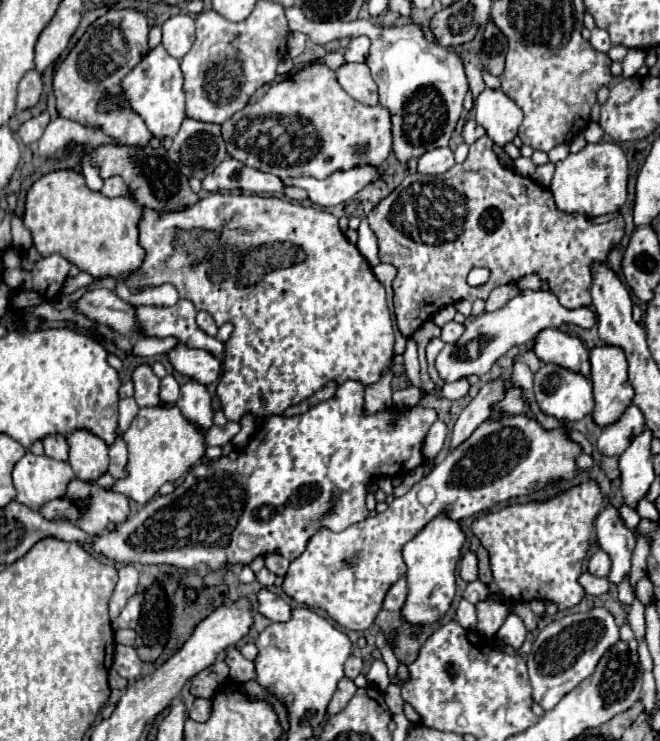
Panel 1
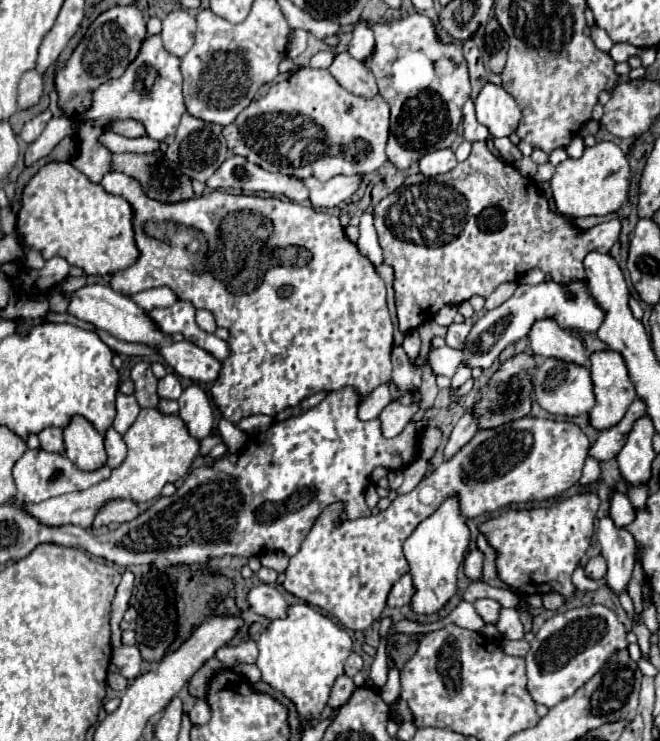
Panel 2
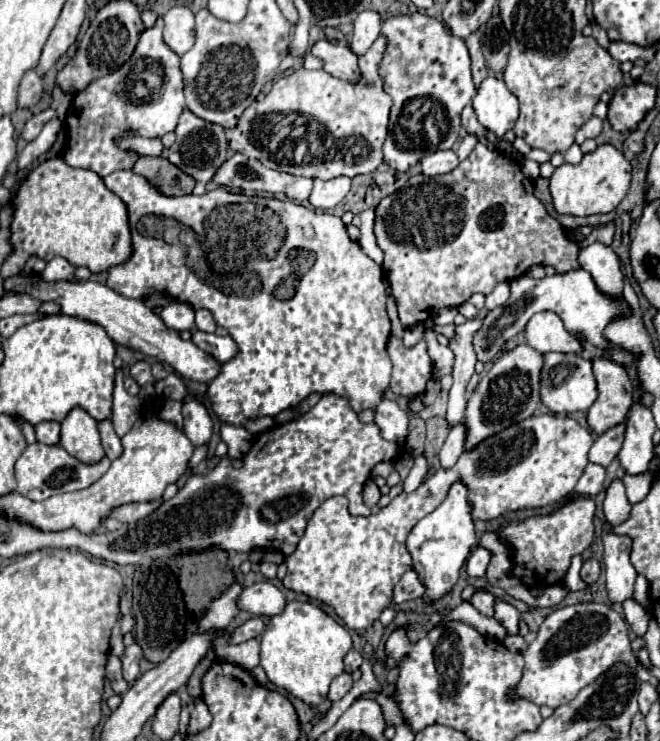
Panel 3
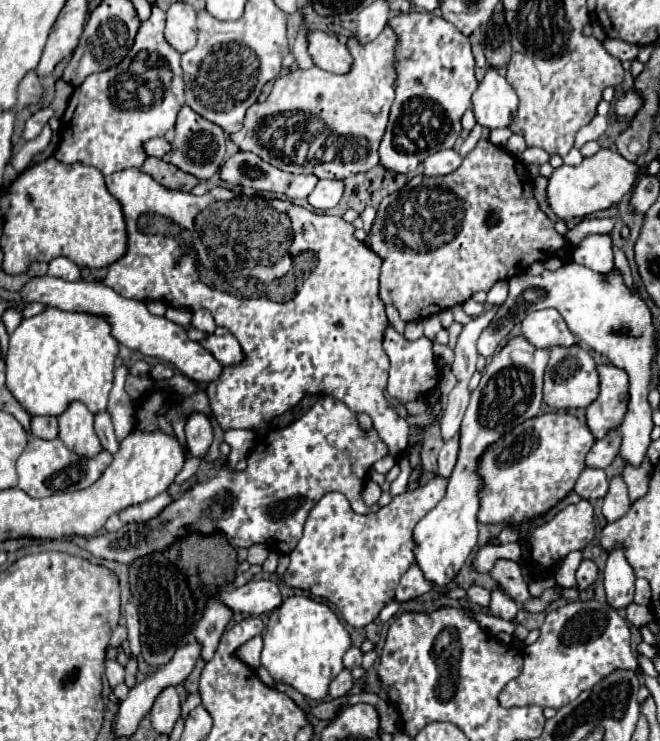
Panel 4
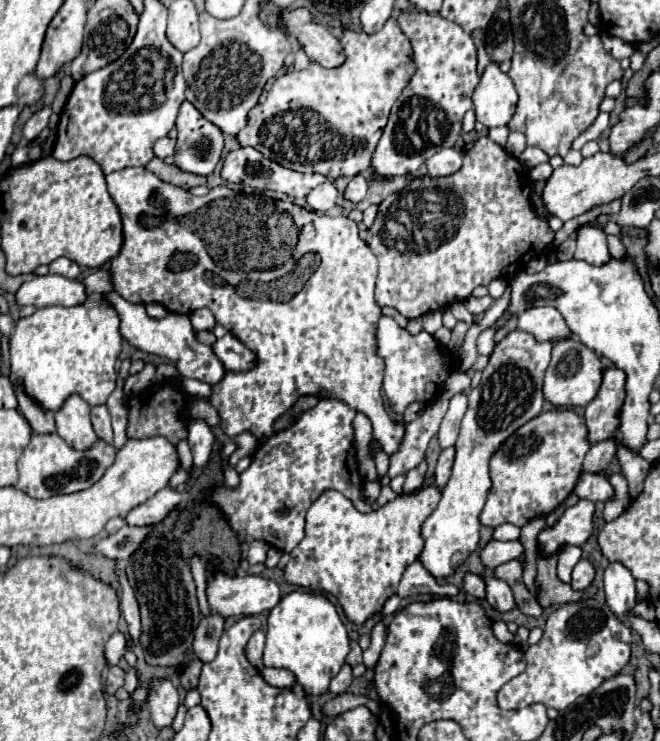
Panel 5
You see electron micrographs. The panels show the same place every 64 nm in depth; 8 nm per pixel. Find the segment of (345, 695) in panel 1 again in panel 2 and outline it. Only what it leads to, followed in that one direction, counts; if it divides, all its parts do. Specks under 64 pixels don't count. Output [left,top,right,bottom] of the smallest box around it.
[328,674,356,708]

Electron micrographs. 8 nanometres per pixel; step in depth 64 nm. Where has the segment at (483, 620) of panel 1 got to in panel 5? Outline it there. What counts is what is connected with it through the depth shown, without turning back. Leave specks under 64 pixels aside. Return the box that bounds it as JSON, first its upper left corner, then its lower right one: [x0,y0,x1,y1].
[464,572,484,598]

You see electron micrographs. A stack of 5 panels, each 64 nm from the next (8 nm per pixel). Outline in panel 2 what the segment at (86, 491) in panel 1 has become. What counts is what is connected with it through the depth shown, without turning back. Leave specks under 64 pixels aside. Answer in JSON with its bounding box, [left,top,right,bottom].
[92,500,144,528]

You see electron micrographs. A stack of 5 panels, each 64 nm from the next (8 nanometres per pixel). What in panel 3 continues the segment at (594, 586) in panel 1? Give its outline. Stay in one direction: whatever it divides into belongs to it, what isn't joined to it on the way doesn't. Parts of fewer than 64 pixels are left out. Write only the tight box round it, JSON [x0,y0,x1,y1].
[562,556,586,590]

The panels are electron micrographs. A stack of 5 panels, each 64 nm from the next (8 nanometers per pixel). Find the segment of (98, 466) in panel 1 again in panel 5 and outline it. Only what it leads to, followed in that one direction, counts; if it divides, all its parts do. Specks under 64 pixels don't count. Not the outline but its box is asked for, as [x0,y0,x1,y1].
[56,396,96,450]

